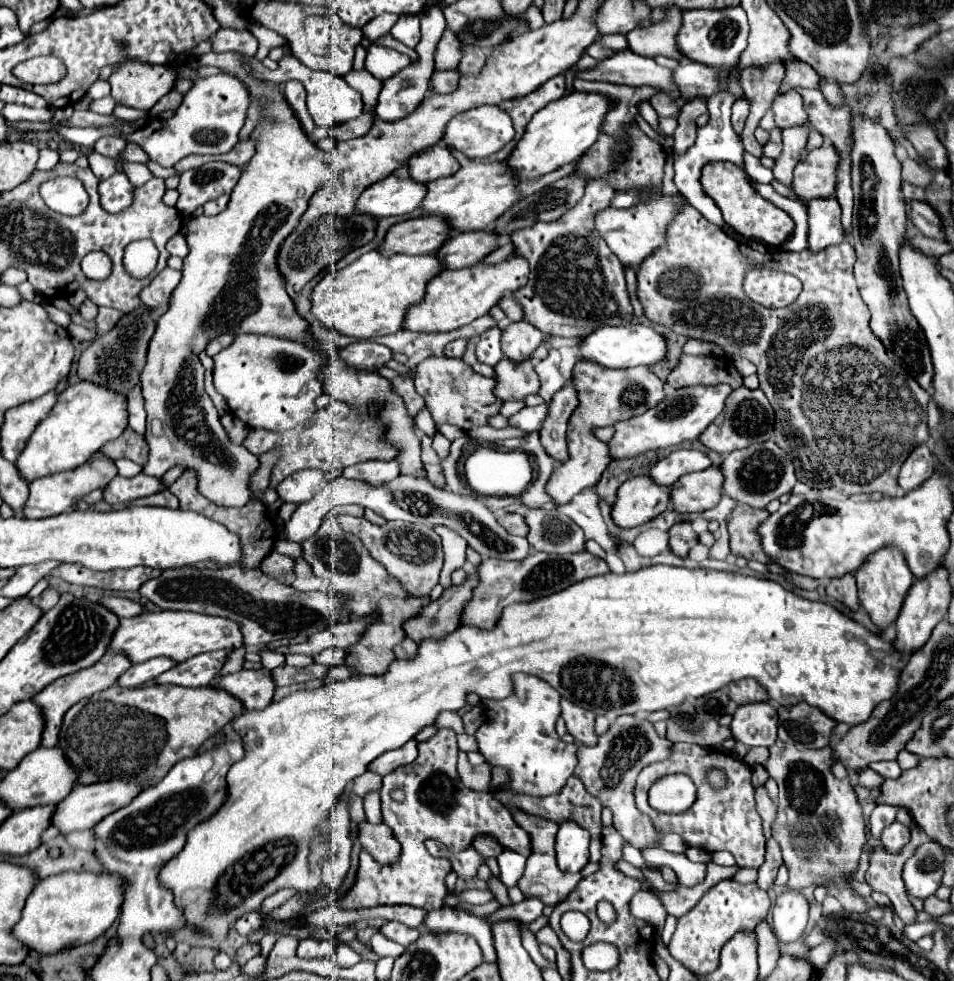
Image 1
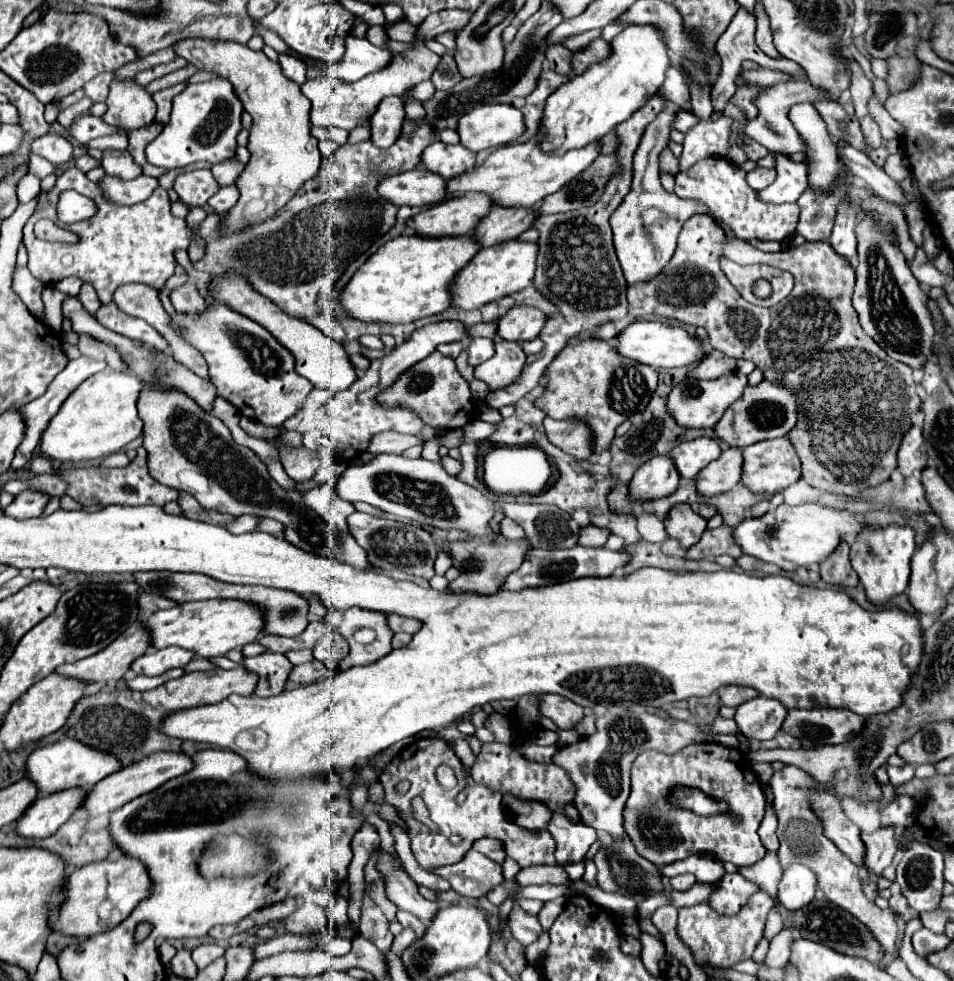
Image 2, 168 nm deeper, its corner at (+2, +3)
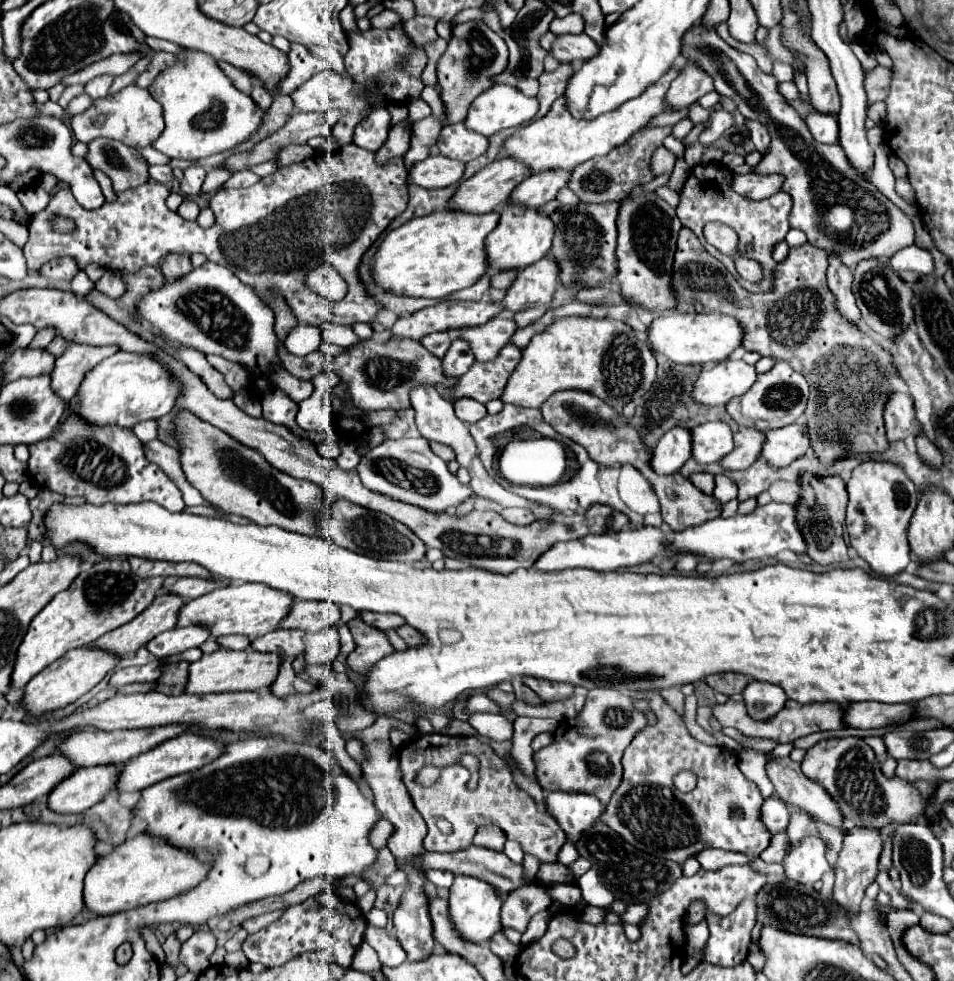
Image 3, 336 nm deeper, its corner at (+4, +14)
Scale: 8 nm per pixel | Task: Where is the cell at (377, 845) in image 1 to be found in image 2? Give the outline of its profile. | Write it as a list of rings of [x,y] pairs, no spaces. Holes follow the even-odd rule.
[[[379,849],[379,857],[381,857],[381,863],[379,863],[379,871],[385,875],[387,879],[387,897],[397,905],[401,907],[403,911],[409,911],[413,913],[415,917],[419,917],[425,925],[429,925],[429,921],[433,921],[435,913],[439,911],[439,903],[437,901],[429,901],[425,897],[421,897],[417,893],[417,885],[415,881],[399,867],[399,863],[389,857],[387,853],[383,853]]]

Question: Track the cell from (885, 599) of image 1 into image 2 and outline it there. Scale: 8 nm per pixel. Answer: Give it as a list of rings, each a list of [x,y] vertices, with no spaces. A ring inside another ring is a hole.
[[[909,523],[905,525],[887,525],[887,527],[863,527],[861,533],[857,533],[855,543],[851,545],[851,565],[859,575],[859,581],[865,587],[865,593],[869,597],[871,603],[881,605],[885,601],[889,601],[891,597],[895,597],[897,593],[903,593],[907,589],[909,583],[909,563],[911,563],[911,555],[915,553],[915,531]]]

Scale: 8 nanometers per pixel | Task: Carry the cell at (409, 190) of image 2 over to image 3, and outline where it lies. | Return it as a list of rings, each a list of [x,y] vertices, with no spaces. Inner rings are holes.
[[[431,156],[409,168],[409,182],[427,190],[445,188],[457,184],[463,176],[463,170],[463,162],[455,162],[445,156]]]

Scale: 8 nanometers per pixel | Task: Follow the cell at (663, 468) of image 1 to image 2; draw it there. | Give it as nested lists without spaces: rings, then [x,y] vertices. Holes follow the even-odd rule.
[[[709,437],[683,441],[671,451],[671,457],[683,479],[693,479],[703,467],[707,467],[719,455],[721,455],[719,443]]]

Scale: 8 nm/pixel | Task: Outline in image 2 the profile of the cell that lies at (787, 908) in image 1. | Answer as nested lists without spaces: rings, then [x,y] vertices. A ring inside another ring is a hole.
[[[789,865],[779,883],[779,903],[793,911],[813,901],[817,887],[815,873],[805,865]]]

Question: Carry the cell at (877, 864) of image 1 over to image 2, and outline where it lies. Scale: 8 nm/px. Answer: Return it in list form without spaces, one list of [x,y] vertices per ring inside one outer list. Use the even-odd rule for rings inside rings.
[[[819,791],[813,793],[813,797],[809,797],[811,809],[813,813],[821,819],[823,823],[823,833],[827,839],[831,839],[855,865],[863,865],[863,855],[865,855],[865,845],[861,843],[861,831],[855,823],[851,823],[843,809],[841,809],[841,801],[827,793],[827,791]]]

